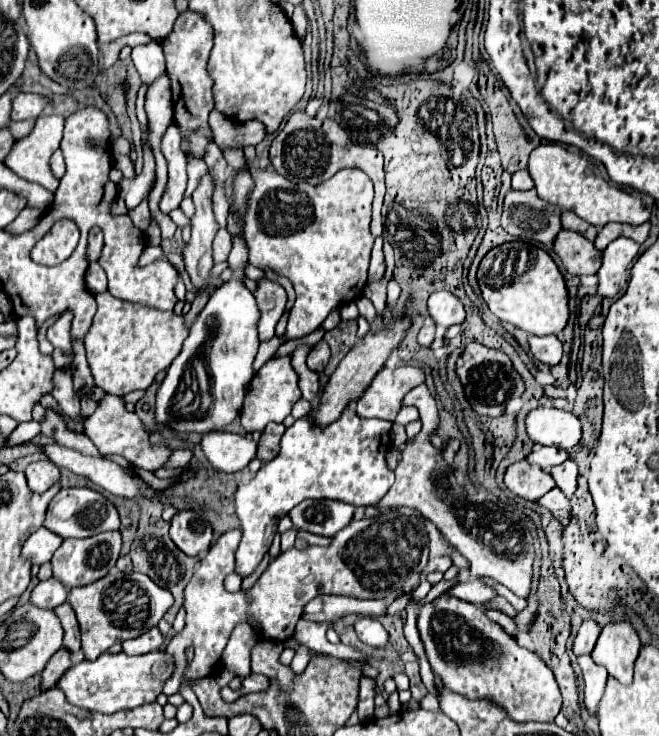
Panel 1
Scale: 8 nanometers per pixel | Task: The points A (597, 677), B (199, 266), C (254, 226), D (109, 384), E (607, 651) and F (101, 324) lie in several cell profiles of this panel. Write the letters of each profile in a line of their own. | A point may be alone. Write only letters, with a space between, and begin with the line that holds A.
A
B
C
D F
E

